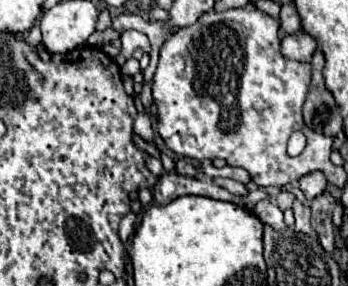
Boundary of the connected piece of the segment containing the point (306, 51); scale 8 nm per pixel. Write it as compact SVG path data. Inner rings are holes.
M298 32L294 36L284 36L280 46L282 56L298 62L310 62L314 50L316 50L316 40L304 32Z

